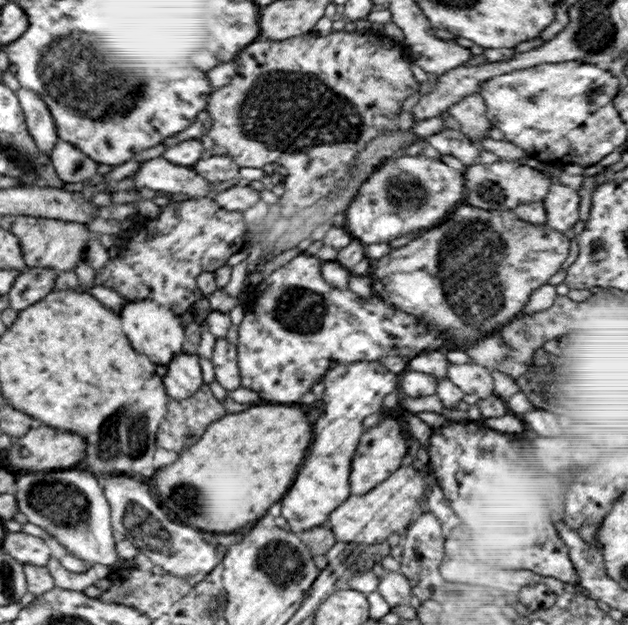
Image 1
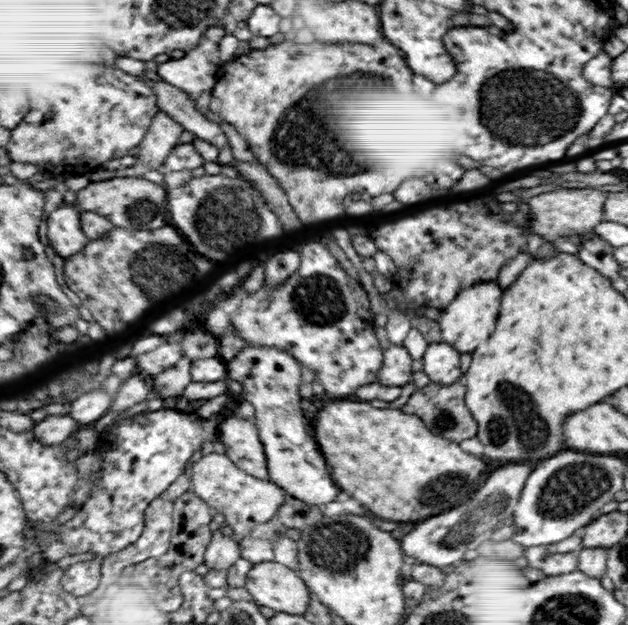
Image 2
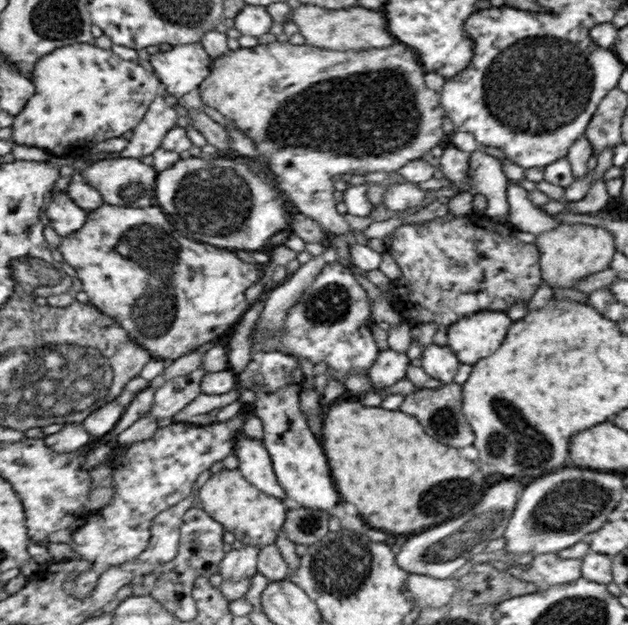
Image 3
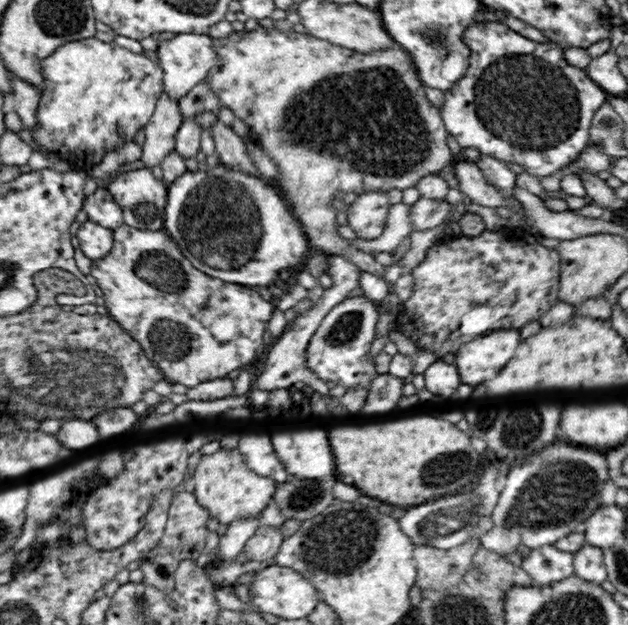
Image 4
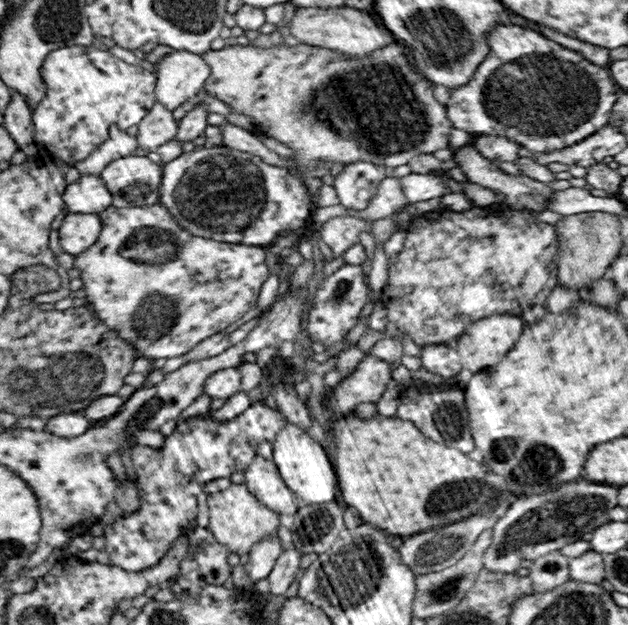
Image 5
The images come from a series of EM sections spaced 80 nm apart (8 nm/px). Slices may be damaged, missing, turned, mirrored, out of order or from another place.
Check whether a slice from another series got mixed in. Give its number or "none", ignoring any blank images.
none

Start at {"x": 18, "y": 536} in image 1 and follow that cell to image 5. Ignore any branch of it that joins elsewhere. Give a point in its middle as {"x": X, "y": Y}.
{"x": 615, "y": 536}

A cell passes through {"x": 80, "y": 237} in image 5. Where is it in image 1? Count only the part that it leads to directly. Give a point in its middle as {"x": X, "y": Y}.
{"x": 561, "y": 204}

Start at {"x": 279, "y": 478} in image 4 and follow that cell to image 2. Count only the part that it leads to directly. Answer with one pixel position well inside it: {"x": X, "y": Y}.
{"x": 243, "y": 444}

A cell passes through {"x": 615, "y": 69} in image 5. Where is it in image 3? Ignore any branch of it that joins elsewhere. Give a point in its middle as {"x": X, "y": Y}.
{"x": 627, "y": 46}

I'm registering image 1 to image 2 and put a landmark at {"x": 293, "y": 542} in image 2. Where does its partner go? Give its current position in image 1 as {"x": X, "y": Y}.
{"x": 320, "y": 566}

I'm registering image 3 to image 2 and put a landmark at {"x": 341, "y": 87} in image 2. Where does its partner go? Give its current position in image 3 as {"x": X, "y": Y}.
{"x": 340, "y": 86}

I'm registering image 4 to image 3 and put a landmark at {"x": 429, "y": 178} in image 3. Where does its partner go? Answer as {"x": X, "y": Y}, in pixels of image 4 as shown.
{"x": 443, "y": 194}

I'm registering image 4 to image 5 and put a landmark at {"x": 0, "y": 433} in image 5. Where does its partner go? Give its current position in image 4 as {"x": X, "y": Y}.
{"x": 15, "y": 433}

